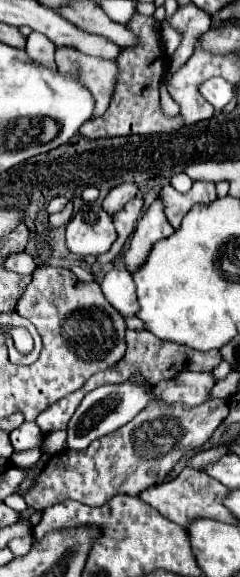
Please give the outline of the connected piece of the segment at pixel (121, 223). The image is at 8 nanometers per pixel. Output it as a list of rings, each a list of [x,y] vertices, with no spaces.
[[[133,198],[129,204],[123,206],[123,210],[113,214],[113,224],[115,224],[117,232],[119,232],[119,238],[117,238],[119,246],[115,246],[115,248],[119,248],[117,252],[121,252],[123,244],[127,242],[127,238],[135,230],[135,224],[137,224],[137,218],[141,216],[141,210],[143,210],[143,200]]]

